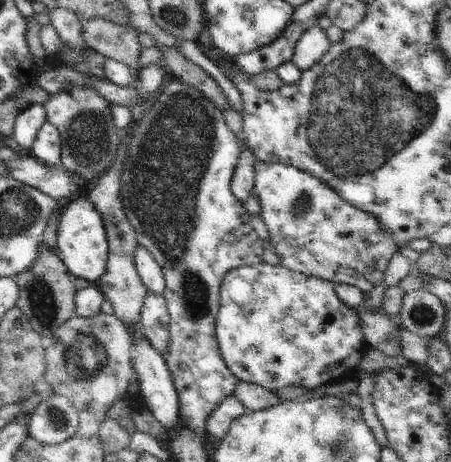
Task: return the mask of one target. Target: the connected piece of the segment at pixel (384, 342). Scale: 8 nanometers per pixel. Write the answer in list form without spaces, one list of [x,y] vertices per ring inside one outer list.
[[[362,305],[356,311],[363,323],[364,340],[372,350],[380,350],[389,356],[401,353],[401,336],[397,328],[399,322],[392,321],[383,309],[371,312]]]

